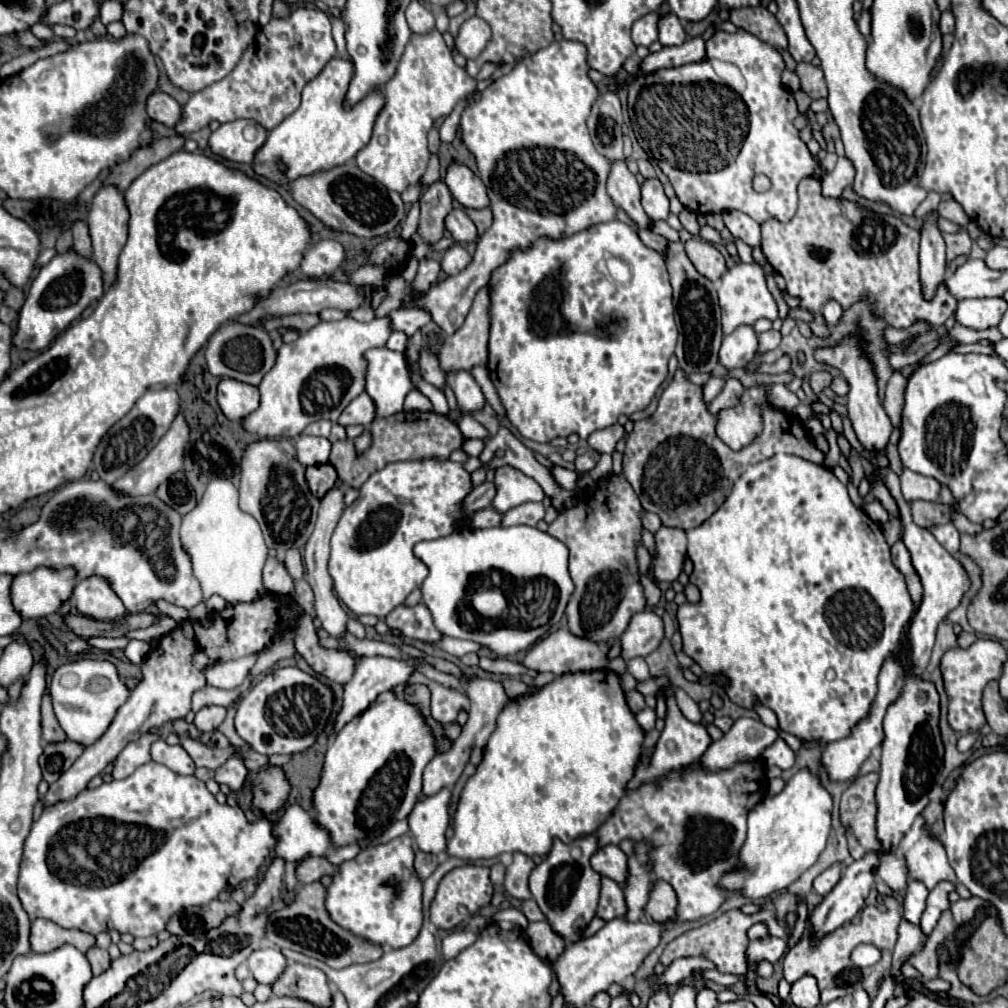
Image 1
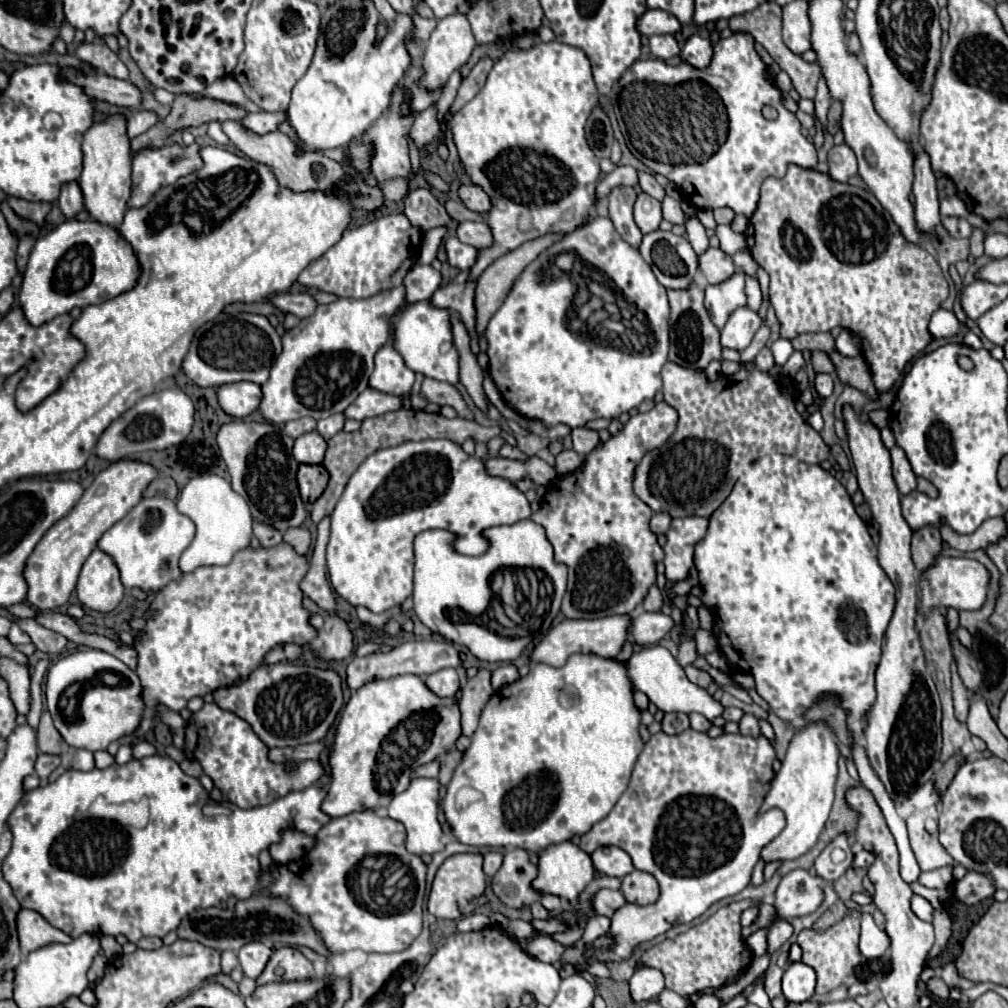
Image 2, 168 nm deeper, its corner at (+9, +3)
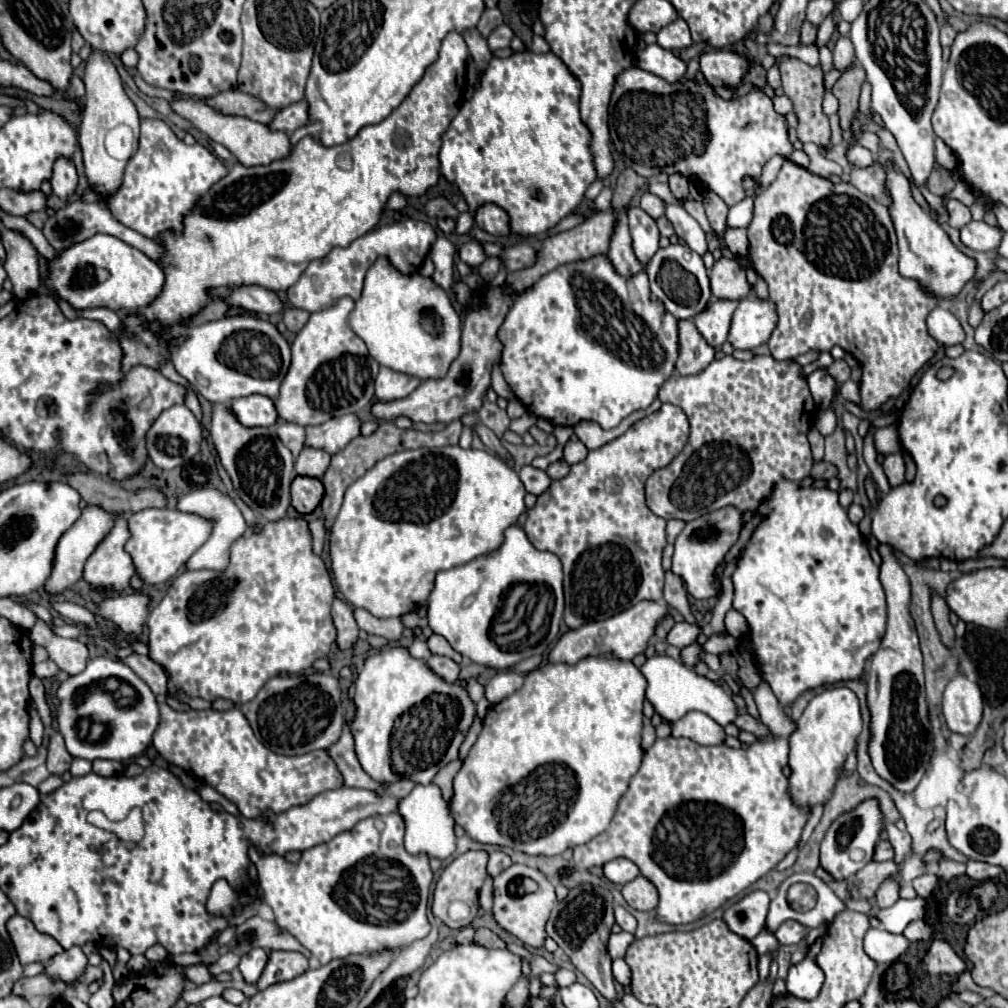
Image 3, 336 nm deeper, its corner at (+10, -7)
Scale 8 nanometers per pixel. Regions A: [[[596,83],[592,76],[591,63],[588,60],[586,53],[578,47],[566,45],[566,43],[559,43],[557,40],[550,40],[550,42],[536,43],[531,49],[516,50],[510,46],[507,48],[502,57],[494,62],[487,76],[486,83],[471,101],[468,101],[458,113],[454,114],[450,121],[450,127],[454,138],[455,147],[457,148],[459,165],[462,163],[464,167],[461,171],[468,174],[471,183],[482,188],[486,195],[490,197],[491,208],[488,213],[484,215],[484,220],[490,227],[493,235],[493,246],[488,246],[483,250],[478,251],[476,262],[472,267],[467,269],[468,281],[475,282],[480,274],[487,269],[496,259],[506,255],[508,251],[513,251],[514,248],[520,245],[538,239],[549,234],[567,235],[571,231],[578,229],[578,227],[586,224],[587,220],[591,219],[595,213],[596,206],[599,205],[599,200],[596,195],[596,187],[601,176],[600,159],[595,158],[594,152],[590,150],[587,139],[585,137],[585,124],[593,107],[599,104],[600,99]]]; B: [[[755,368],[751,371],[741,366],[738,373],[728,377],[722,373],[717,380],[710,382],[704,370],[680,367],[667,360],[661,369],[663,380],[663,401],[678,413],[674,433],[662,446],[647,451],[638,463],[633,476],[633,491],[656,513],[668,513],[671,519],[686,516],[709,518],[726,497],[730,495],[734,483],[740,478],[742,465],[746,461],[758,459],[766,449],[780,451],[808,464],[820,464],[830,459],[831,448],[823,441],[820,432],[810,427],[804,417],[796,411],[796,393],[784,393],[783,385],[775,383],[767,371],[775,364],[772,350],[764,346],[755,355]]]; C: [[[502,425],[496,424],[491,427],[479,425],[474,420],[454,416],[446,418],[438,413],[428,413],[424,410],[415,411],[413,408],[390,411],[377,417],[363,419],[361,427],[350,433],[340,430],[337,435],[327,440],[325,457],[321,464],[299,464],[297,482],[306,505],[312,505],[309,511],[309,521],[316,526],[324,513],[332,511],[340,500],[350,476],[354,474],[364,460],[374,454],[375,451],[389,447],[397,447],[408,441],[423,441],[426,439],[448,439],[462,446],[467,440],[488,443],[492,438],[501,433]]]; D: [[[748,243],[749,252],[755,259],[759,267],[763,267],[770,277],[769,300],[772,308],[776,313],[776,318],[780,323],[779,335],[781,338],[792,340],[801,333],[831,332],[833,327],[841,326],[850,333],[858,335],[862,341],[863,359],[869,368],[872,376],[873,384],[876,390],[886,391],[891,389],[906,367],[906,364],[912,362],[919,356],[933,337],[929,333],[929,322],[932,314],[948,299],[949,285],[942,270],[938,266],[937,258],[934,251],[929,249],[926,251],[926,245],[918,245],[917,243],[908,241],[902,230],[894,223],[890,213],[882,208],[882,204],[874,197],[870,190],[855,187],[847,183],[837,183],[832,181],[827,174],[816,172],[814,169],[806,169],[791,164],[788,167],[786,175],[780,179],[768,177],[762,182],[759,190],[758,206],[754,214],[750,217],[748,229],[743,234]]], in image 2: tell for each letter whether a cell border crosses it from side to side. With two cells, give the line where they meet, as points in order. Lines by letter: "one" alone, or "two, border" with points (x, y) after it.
A: one
B: one
C: two, border (320, 464), (327, 471), (328, 479), (323, 490), (313, 501), (312, 505)
D: one

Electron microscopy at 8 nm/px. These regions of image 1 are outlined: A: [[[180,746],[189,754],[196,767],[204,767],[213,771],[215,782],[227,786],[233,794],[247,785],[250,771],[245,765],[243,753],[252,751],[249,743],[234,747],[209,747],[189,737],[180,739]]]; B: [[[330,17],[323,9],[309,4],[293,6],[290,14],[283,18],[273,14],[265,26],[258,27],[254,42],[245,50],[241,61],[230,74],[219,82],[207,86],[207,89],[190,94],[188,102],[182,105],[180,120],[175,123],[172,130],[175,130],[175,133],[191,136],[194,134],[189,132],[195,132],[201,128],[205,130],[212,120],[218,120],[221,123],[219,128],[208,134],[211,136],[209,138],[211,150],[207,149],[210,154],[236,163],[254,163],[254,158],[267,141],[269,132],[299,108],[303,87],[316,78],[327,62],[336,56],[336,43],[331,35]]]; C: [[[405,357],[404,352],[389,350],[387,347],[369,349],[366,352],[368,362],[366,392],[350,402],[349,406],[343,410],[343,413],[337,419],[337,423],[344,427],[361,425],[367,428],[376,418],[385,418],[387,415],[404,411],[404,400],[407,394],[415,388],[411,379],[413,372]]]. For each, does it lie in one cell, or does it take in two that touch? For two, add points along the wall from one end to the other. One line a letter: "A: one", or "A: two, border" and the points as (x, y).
A: two, border (236, 747), (234, 754), (213, 771)
B: two, border (221, 124), (233, 119), (250, 118), (258, 121), (269, 131)
C: two, border (366, 391), (374, 404), (376, 417)

